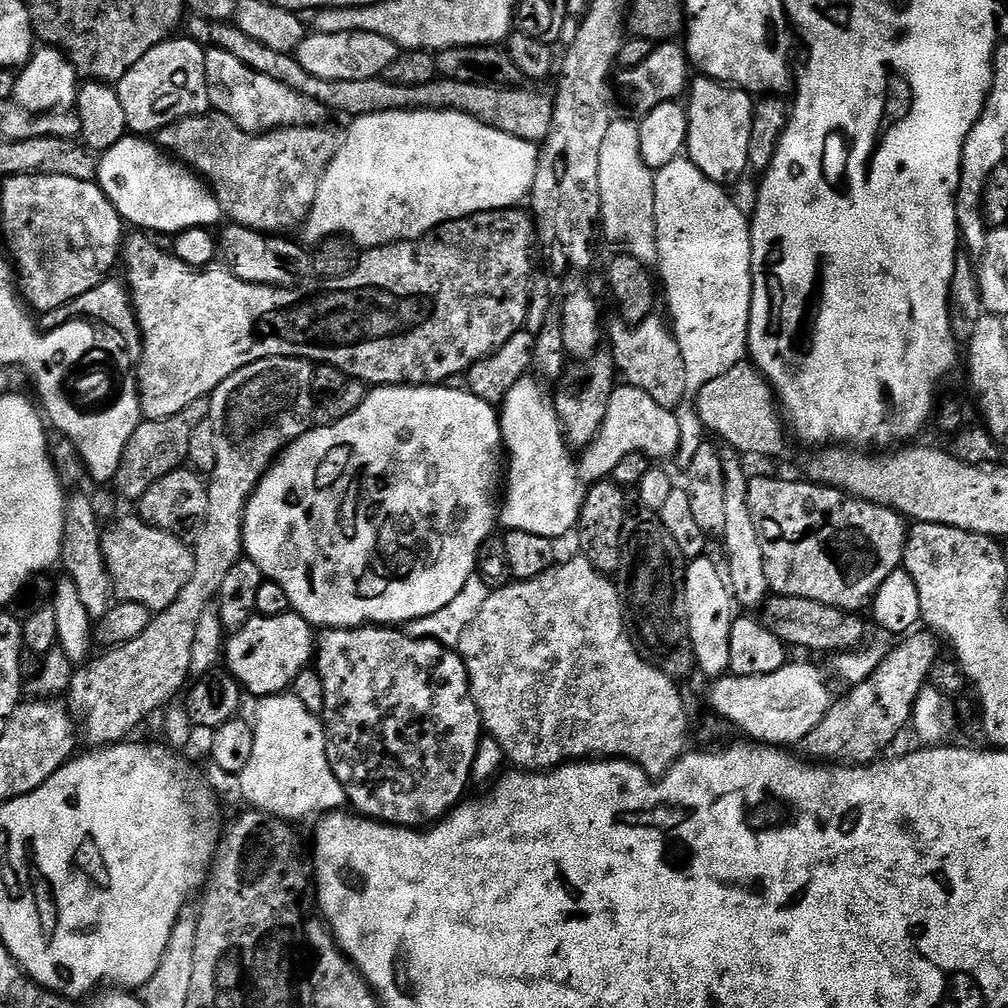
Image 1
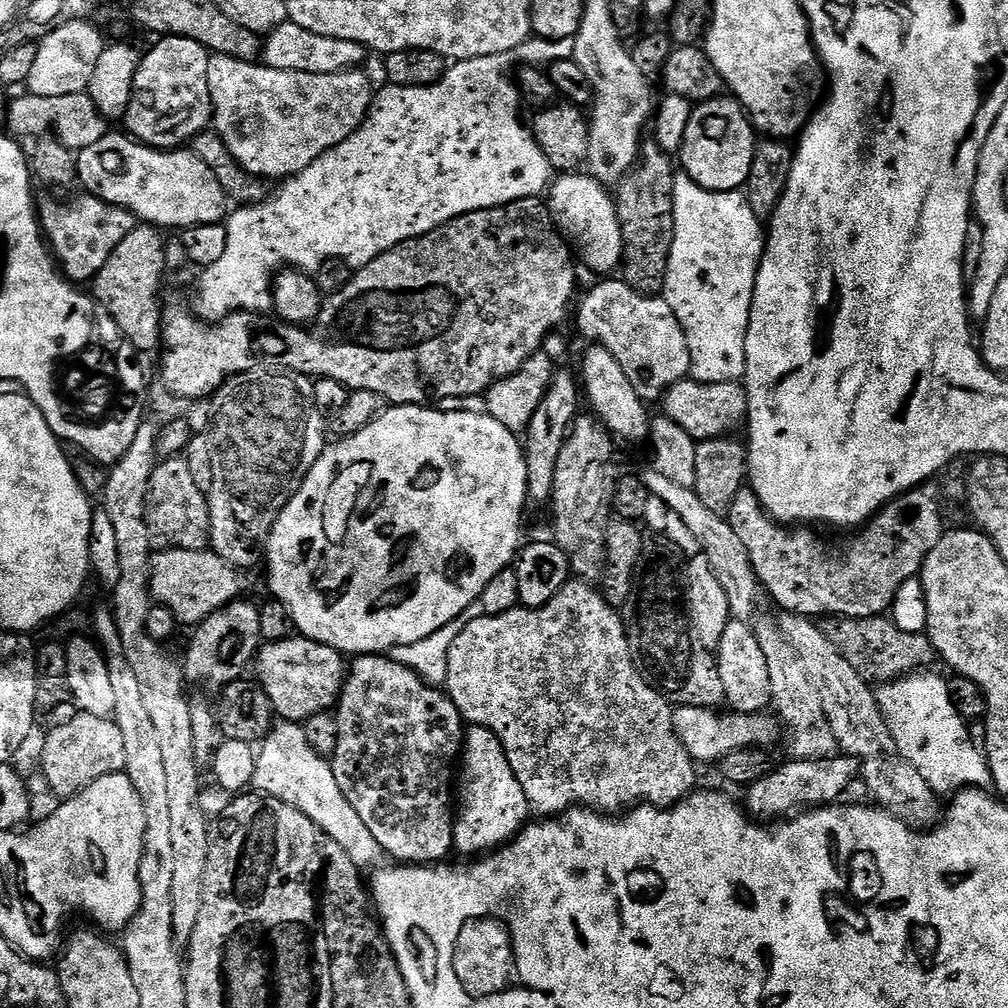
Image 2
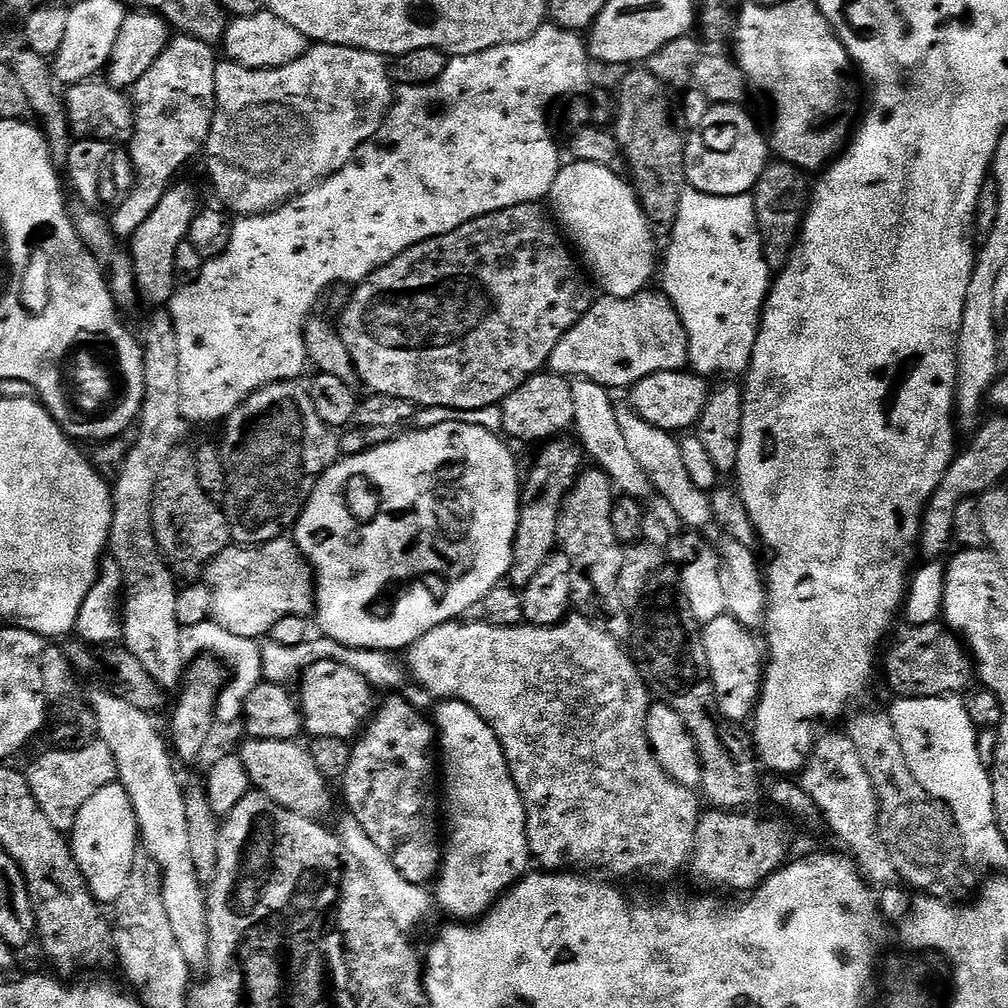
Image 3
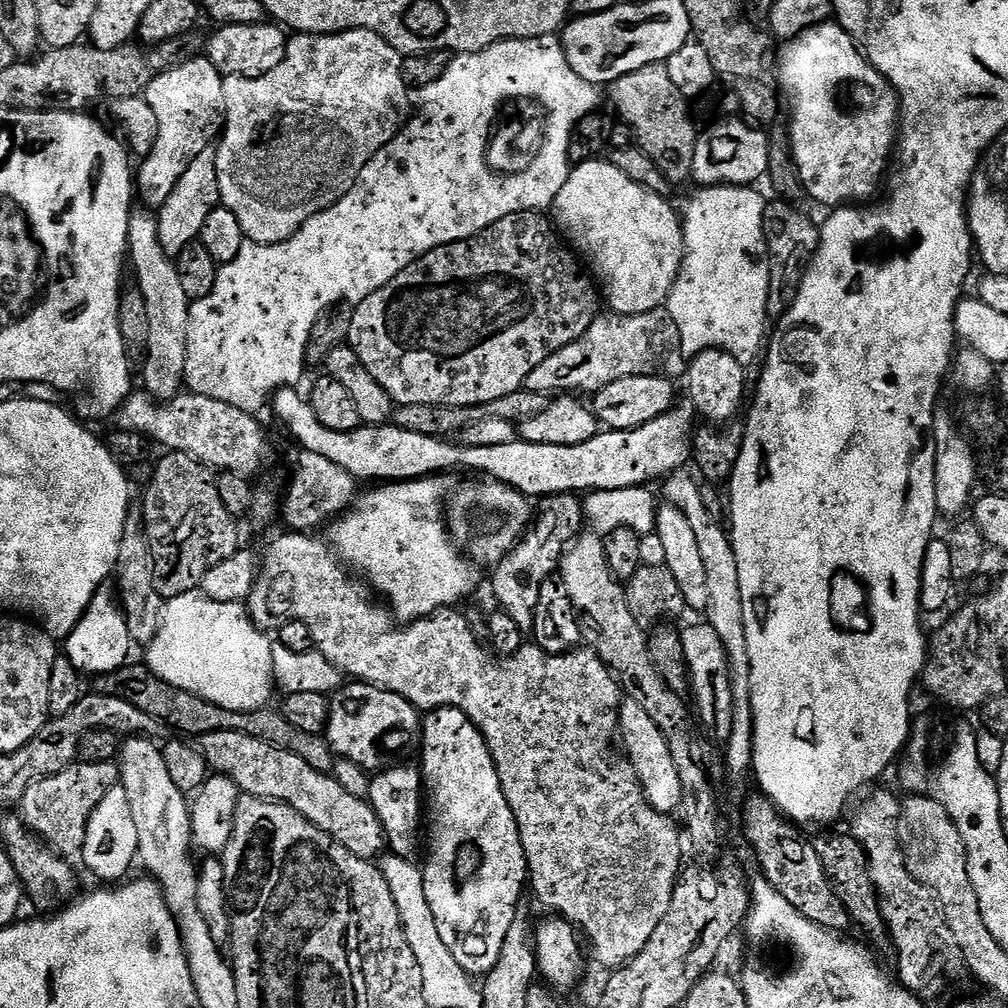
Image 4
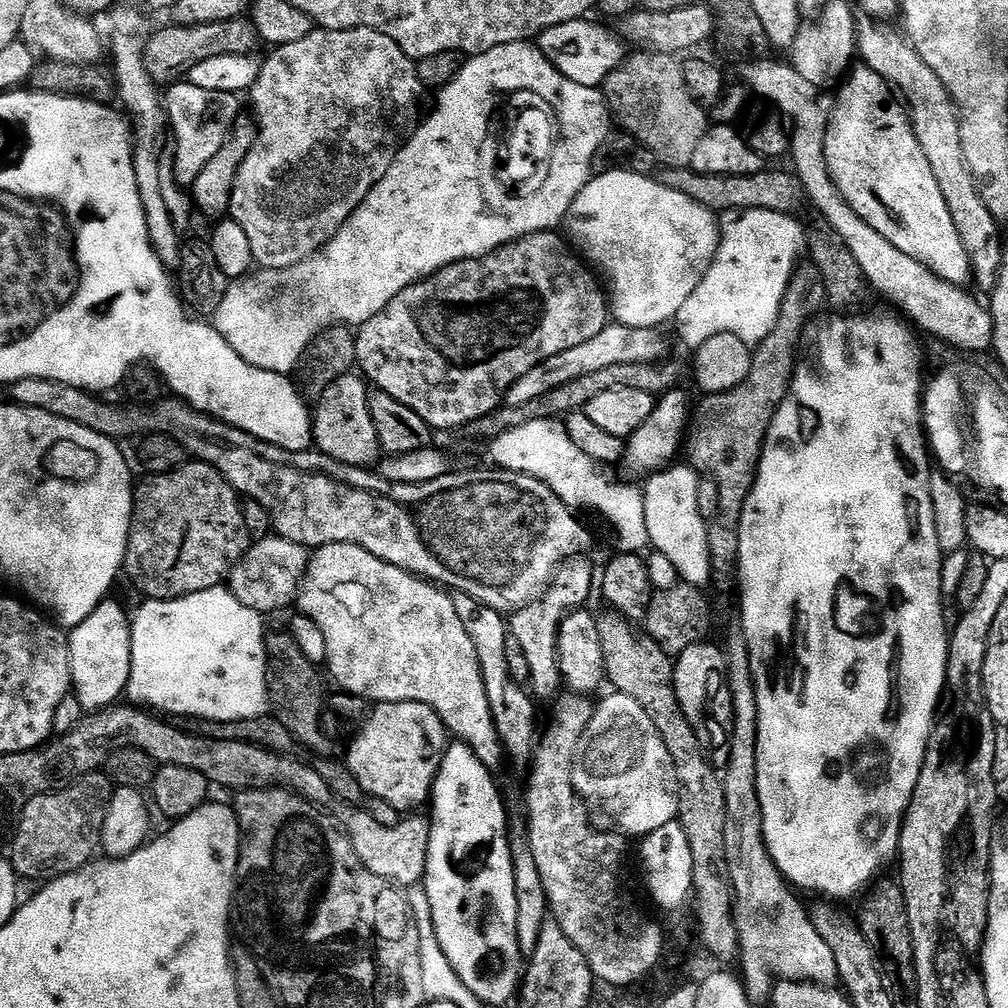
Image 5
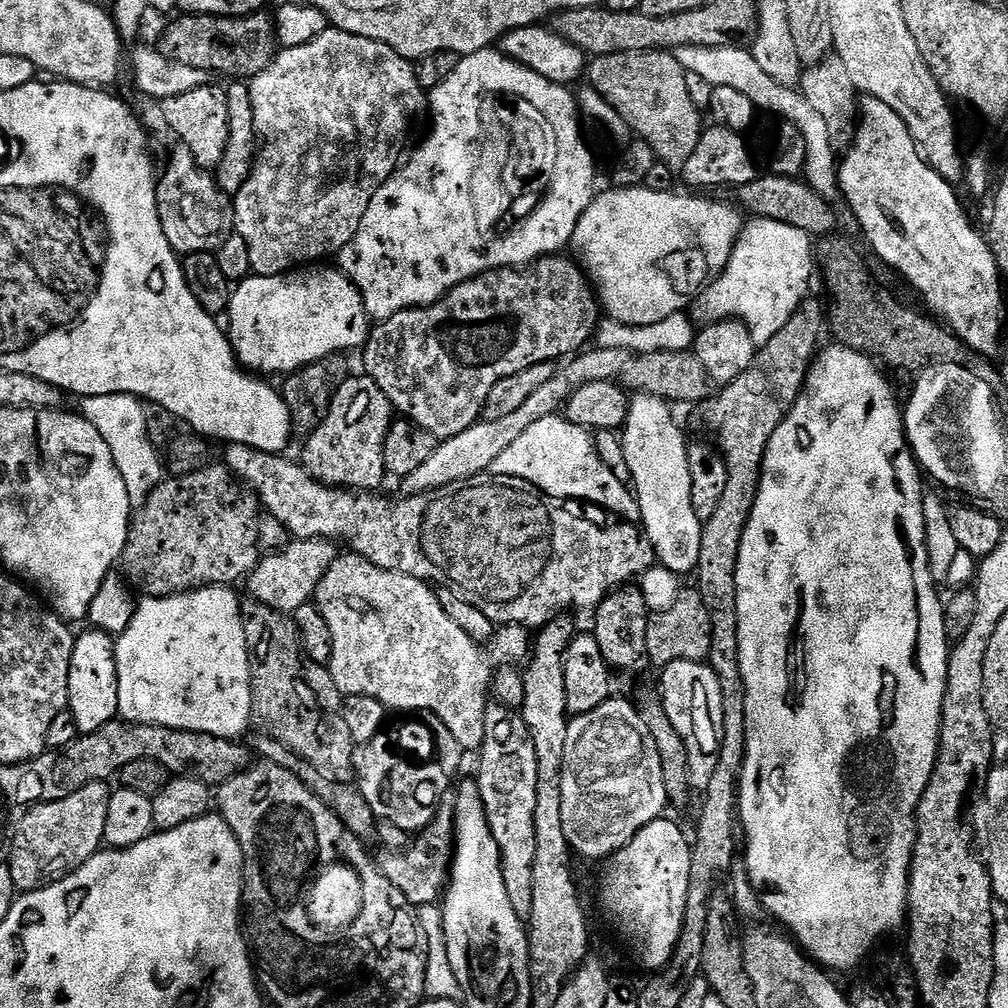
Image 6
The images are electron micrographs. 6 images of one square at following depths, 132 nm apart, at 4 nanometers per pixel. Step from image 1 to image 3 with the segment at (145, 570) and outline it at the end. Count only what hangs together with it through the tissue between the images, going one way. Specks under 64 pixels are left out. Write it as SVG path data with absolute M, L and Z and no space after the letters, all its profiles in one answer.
M281 538L255 546L223 548L207 561L203 572L203 583L212 590L215 623L235 636L259 641L271 633L274 622L281 618L313 615L316 581L295 539Z

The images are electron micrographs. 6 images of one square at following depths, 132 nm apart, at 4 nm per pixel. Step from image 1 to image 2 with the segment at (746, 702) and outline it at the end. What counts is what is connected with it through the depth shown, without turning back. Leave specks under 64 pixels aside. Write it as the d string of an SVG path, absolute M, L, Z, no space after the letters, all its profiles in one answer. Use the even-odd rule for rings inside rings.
M679 705L673 713L676 733L693 760L701 765L715 765L724 756L739 748L753 746L771 746L781 743L782 724L775 715L770 714L745 714L735 710L728 710L723 716L723 711L714 708L695 708L694 706ZM704 763L704 764L703 764Z

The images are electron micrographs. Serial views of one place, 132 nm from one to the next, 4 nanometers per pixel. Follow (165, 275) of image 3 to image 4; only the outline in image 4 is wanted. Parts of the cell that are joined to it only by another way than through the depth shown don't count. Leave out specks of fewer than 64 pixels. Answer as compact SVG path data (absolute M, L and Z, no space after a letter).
M210 147L202 150L202 154L198 154L198 158L190 162L190 166L186 166L186 174L178 178L178 186L174 186L170 198L166 198L166 202L158 210L158 238L166 255L174 258L182 254L188 244L197 243L202 226L206 226L206 218L219 204L216 150L215 147Z

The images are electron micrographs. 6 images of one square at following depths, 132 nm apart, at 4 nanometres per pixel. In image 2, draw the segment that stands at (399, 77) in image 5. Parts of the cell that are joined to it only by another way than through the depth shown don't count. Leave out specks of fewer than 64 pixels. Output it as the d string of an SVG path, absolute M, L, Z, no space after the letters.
M219 54L209 55L208 81L210 82L210 94L212 95L214 128L216 124L217 130L221 132L225 142L228 143L231 154L238 160L236 162L239 164L239 167L247 172L248 175L263 178L265 181L280 178L282 176L284 177L280 179L294 177L302 170L306 170L306 166L313 164L323 152L329 152L334 146L346 142L346 138L350 138L350 134L354 134L354 130L358 130L362 126L362 122L365 118L368 117L368 111L372 109L374 87L372 88L371 78L368 77L366 73L360 71L364 70L345 70L343 72L331 72L330 74L295 72L294 70L278 70L277 68L270 68L260 62L240 60L237 56L221 56Z

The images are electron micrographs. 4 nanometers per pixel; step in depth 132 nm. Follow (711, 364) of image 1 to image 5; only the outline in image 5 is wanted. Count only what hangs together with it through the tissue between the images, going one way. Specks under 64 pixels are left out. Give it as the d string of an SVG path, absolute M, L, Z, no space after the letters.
M746 209L727 211L719 217L720 245L714 262L674 321L681 342L689 350L700 348L714 334L734 334L734 338L755 346L774 330L786 286L805 251L805 227L792 216L788 212Z

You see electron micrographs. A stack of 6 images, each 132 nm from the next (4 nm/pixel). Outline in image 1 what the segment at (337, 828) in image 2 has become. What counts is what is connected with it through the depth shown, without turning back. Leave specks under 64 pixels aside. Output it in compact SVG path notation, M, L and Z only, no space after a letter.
M293 694L265 696L259 701L254 719L254 755L250 757L250 766L238 773L240 792L244 795L245 805L257 812L266 812L280 820L297 822L308 820L311 816L323 817L325 814L343 809L346 804L344 787L334 778L328 761L328 738L324 734L324 725L320 716L315 716Z

